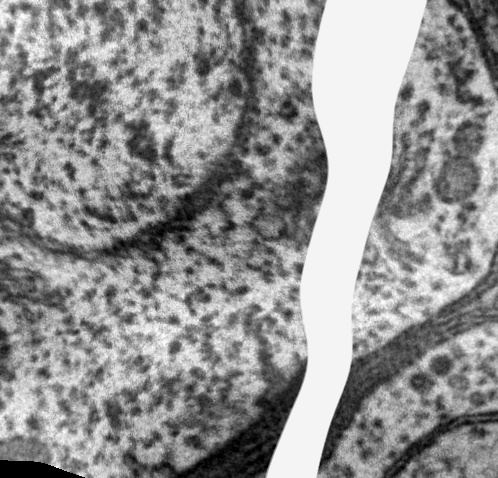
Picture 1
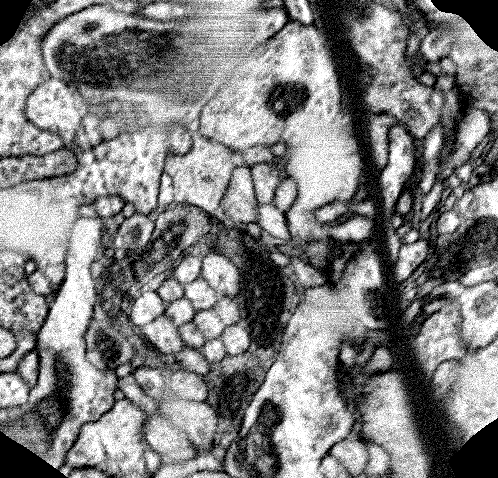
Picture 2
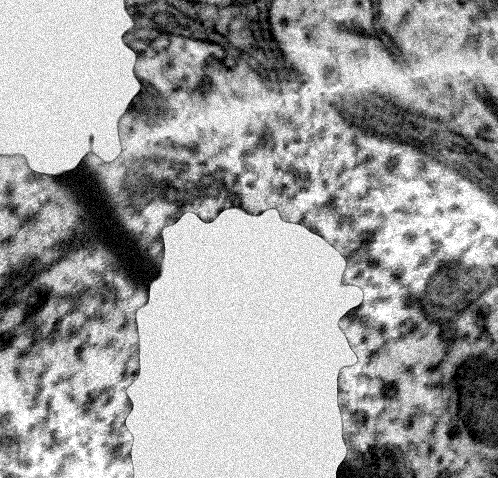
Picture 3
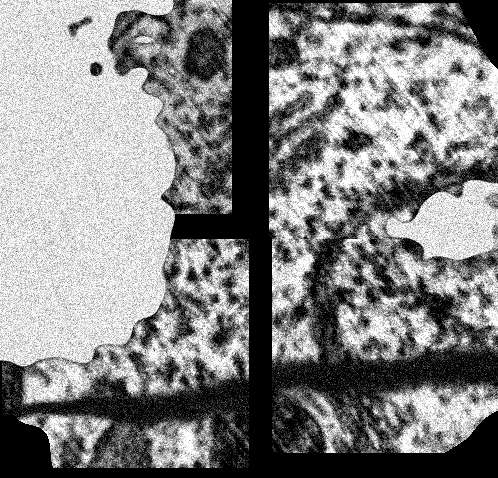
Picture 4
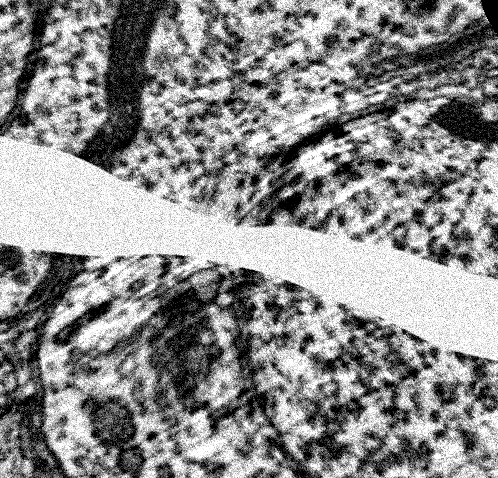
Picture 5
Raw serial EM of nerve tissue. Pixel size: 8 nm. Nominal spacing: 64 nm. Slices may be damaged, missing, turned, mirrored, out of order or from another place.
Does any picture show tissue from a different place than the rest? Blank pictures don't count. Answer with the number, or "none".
2

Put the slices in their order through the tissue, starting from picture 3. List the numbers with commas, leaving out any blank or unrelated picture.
3, 4, 1, 5

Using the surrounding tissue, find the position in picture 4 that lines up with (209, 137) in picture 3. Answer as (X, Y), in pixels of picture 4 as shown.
(200, 125)

